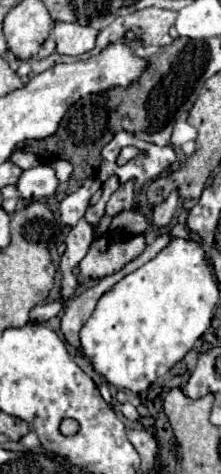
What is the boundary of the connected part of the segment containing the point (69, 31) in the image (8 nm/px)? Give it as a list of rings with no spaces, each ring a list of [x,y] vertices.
[[[56,22],[54,26],[54,42],[56,42],[56,52],[66,54],[66,56],[80,56],[86,54],[94,48],[96,44],[96,30],[80,24],[64,24]]]

